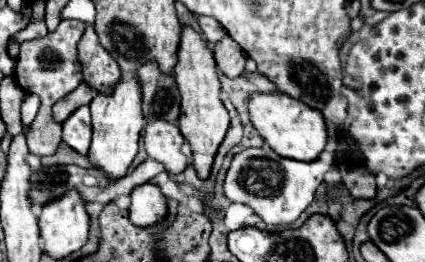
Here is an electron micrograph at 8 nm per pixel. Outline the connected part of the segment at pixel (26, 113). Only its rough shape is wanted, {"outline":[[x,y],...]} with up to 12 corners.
{"outline":[[29,93],[21,103],[21,121],[33,123],[39,109],[39,97]]}

